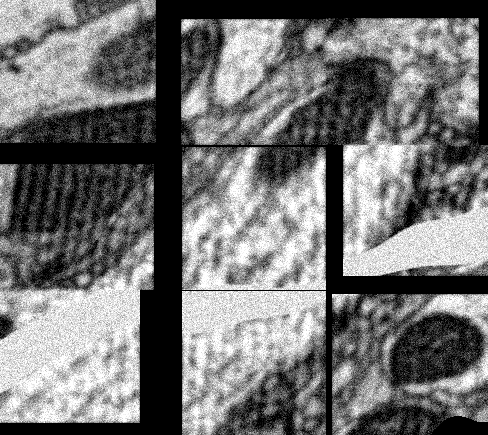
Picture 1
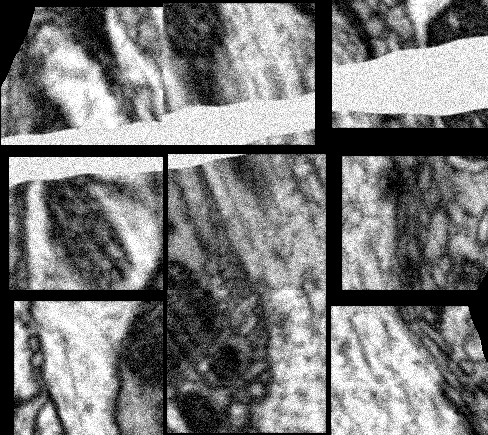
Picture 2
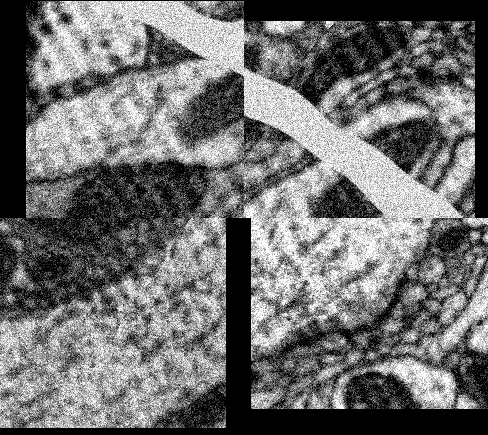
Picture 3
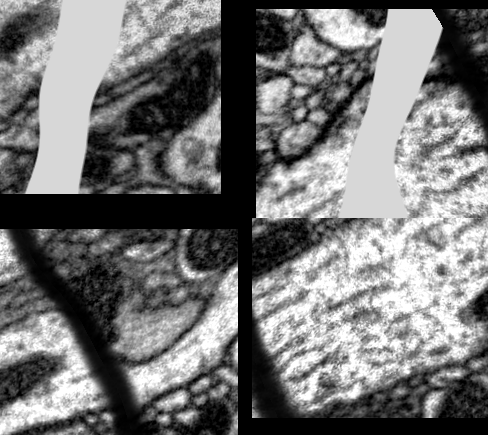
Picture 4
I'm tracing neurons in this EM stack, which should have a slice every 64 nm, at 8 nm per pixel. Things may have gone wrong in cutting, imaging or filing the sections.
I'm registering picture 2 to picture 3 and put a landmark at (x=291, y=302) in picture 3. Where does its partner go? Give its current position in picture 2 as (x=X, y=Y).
(x=346, y=187)

